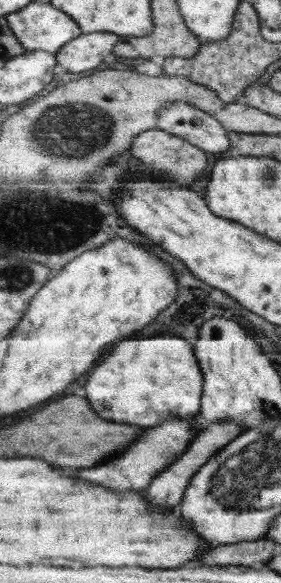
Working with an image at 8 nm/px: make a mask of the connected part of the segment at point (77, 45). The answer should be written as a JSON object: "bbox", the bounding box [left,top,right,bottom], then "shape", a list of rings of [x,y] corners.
{"bbox":[58,34,116,72],"shape":[[[86,34],[69,42],[70,46],[65,46],[58,53],[59,62],[72,72],[94,70],[112,52],[116,42],[116,34]]]}

